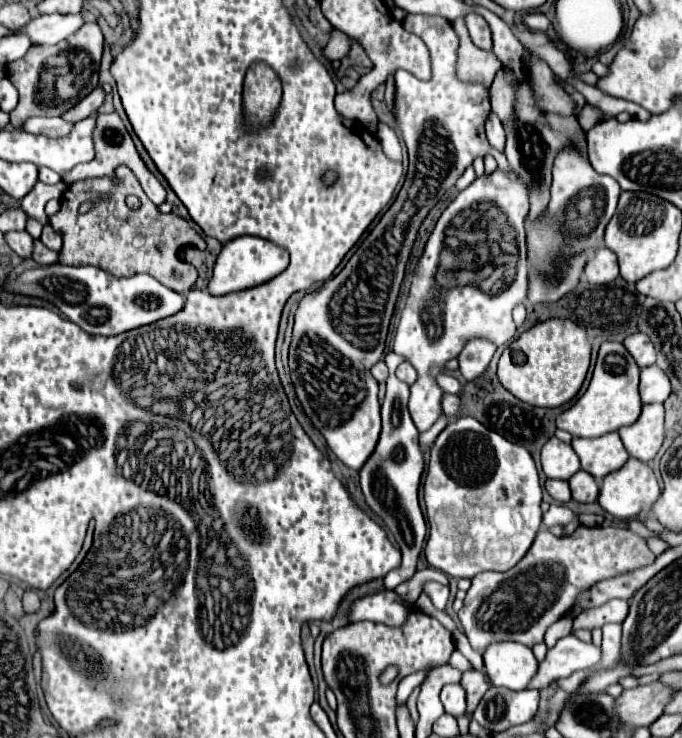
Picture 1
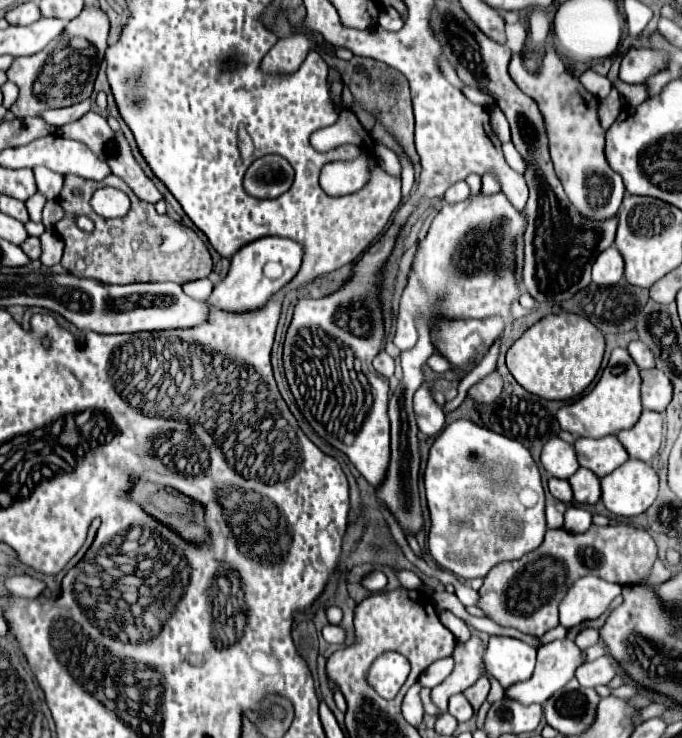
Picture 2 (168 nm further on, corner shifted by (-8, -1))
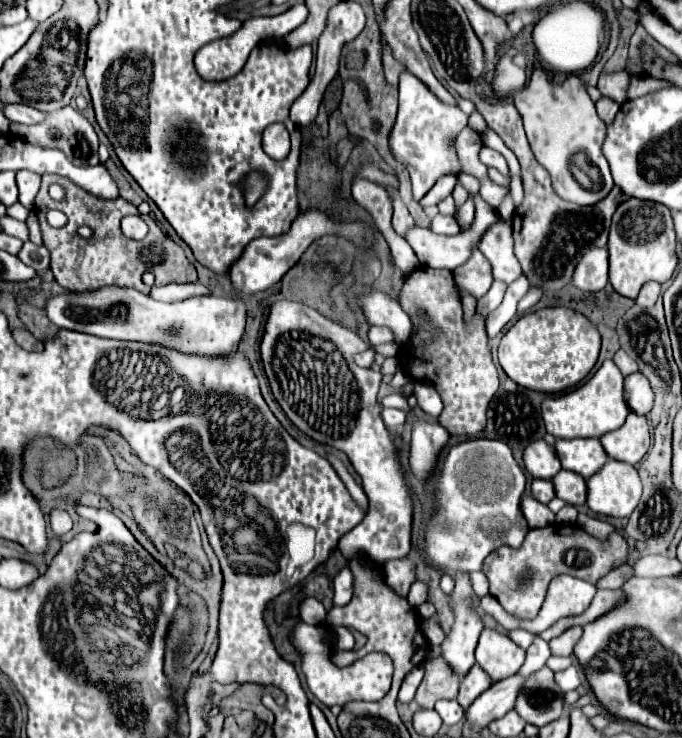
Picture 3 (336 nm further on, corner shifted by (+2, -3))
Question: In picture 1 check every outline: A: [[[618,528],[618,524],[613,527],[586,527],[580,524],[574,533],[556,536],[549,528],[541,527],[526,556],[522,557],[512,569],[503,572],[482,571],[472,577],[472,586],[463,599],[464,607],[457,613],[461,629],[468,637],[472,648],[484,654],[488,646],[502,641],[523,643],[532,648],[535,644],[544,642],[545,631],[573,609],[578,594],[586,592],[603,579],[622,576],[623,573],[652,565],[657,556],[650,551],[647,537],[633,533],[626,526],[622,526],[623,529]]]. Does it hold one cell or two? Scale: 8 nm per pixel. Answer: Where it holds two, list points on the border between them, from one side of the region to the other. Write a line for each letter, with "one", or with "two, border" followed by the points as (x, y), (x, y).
A: one

